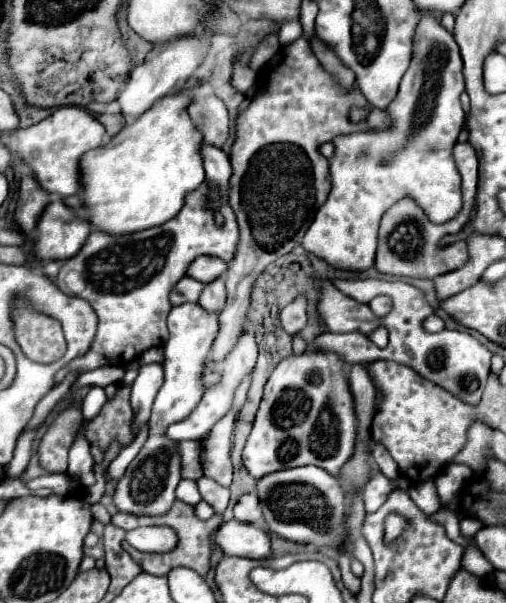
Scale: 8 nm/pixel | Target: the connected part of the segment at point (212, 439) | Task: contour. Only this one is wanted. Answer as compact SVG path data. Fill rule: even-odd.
M249 376L241 382L237 388L237 396L235 396L235 404L223 420L219 420L213 426L213 430L209 432L207 440L201 442L201 466L203 466L203 476L213 478L215 482L229 486L231 484L231 476L233 476L233 468L231 468L231 438L233 438L233 430L235 427L236 414L241 408L241 404L245 402L245 392L249 390Z

